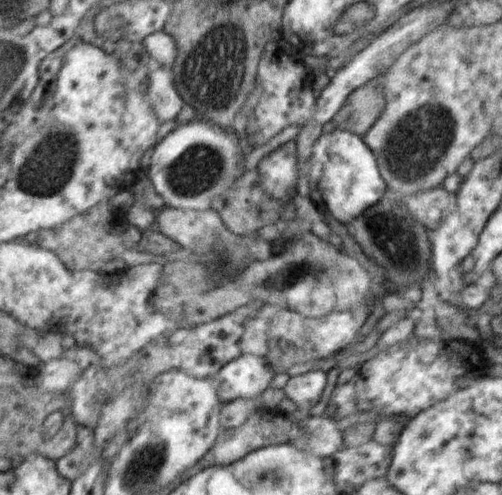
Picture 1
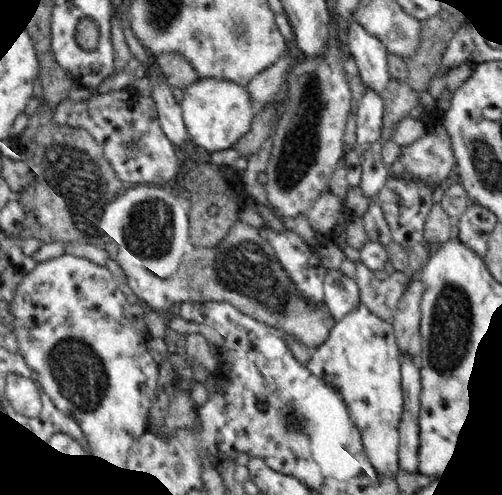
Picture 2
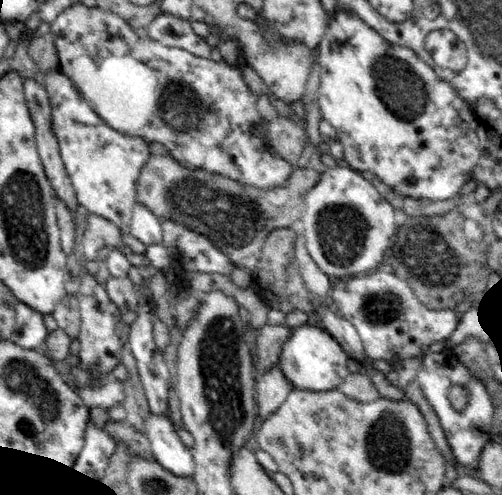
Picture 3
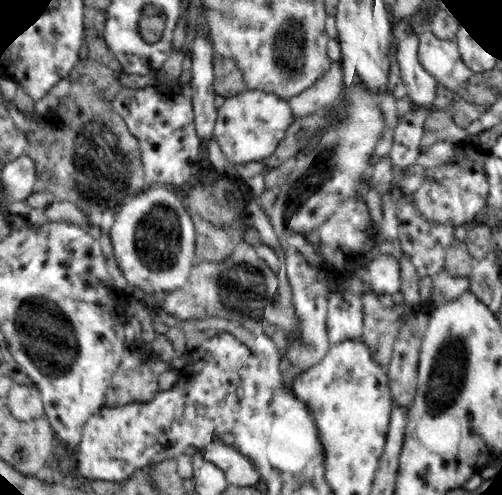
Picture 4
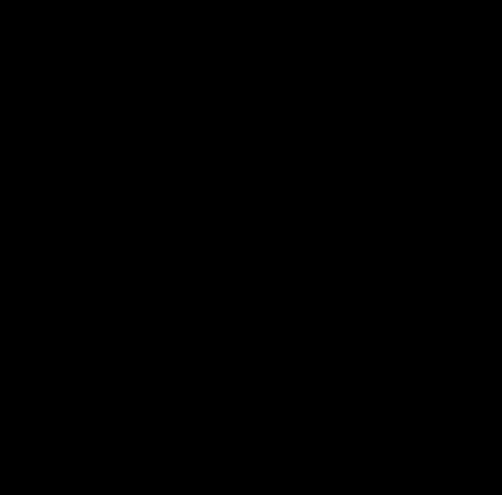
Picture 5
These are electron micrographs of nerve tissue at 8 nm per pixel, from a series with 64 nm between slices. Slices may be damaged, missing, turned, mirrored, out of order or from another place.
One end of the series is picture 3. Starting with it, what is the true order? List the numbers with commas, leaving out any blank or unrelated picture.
3, 2, 4, 1

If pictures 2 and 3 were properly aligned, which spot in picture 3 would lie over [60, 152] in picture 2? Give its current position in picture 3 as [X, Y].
[449, 280]

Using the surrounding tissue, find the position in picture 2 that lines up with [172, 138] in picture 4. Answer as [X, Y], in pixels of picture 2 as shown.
[142, 139]

